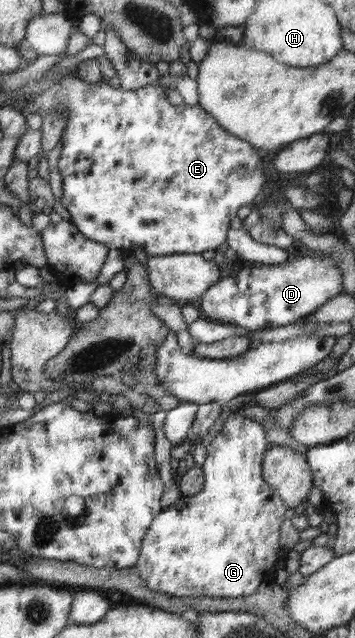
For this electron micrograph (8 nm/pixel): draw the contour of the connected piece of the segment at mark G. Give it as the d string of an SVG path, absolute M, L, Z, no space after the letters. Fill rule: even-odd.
M240 411L230 415L222 425L220 434L206 446L208 456L200 465L204 475L204 488L198 494L182 496L182 500L170 504L167 510L153 519L153 525L150 525L141 546L141 556L133 566L150 590L180 598L248 597L253 596L262 585L262 580L266 578L264 570L274 568L272 554L276 554L276 550L280 548L278 530L284 520L287 503L265 482L264 471L260 470L264 452L268 450L267 433L262 425L255 419L246 418Z

